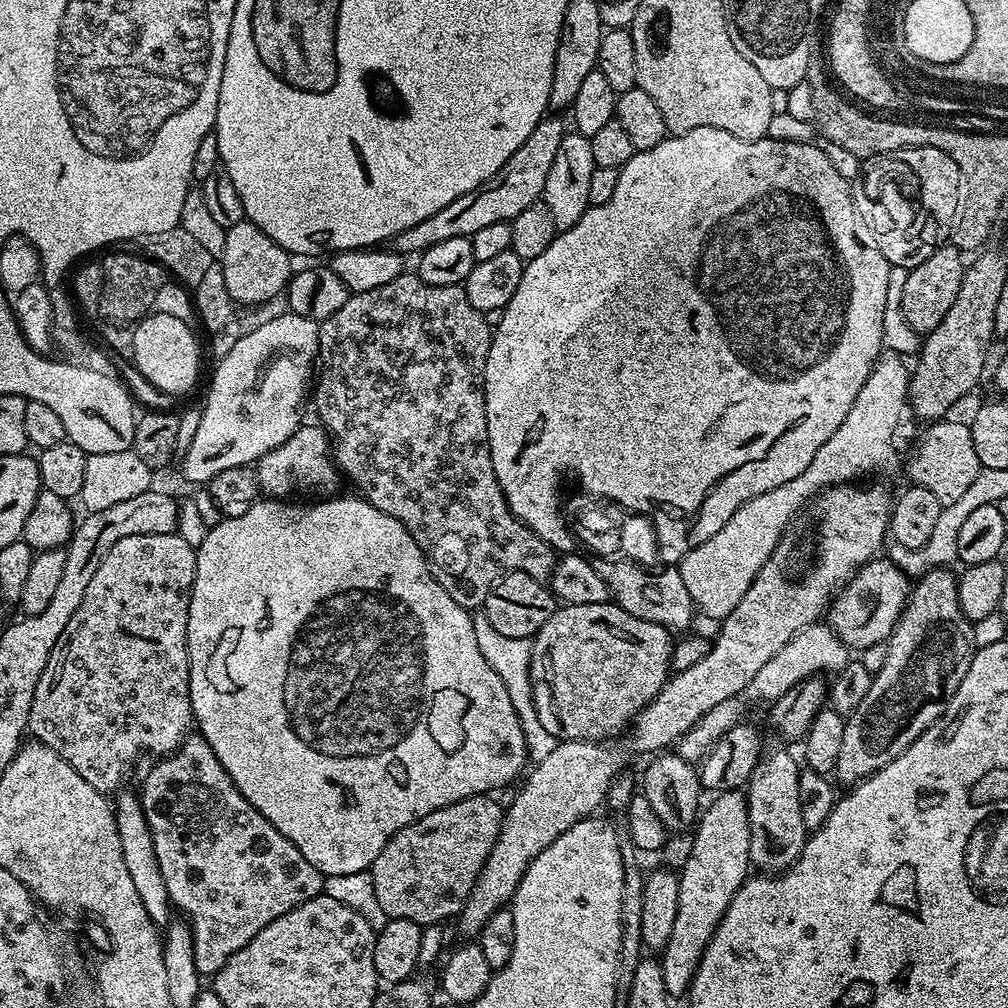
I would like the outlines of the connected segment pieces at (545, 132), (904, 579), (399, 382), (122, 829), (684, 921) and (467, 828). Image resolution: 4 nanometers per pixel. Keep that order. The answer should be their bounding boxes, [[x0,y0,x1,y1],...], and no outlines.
[[390,115,566,258],[826,558,910,650],[314,272,558,610],[114,791,174,930],[658,790,752,998],[370,795,504,925]]

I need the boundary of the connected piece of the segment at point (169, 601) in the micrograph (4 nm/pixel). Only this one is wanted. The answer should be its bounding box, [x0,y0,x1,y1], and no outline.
[28,534,196,794]

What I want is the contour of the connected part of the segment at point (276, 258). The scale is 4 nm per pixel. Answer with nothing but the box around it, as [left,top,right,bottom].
[218,220,294,305]

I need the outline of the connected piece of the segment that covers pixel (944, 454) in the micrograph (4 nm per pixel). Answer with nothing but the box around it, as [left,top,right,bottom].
[908,418,982,506]

